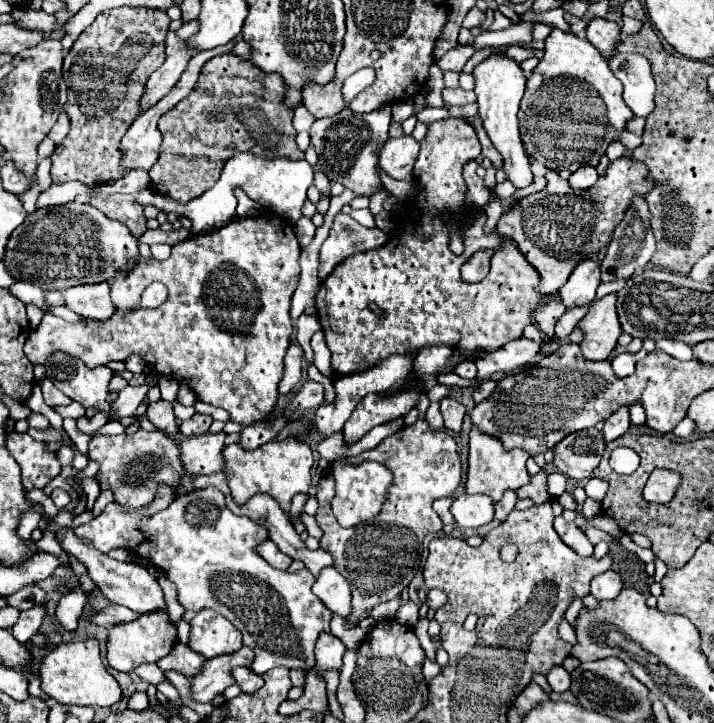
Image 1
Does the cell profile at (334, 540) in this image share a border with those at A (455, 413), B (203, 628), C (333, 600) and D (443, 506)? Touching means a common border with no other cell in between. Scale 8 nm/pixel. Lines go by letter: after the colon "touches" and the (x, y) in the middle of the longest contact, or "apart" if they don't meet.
A: touches (450, 432)
B: apart
C: touches (349, 589)
D: touches (435, 511)

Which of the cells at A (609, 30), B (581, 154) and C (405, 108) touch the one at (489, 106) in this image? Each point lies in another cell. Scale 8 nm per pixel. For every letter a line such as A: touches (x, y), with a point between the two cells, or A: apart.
A: apart
B: touches (518, 121)
C: apart

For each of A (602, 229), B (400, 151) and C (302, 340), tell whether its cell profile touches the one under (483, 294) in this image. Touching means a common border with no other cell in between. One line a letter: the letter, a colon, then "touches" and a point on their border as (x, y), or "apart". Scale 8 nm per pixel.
A: touches (525, 259)
B: touches (415, 161)
C: touches (319, 321)

